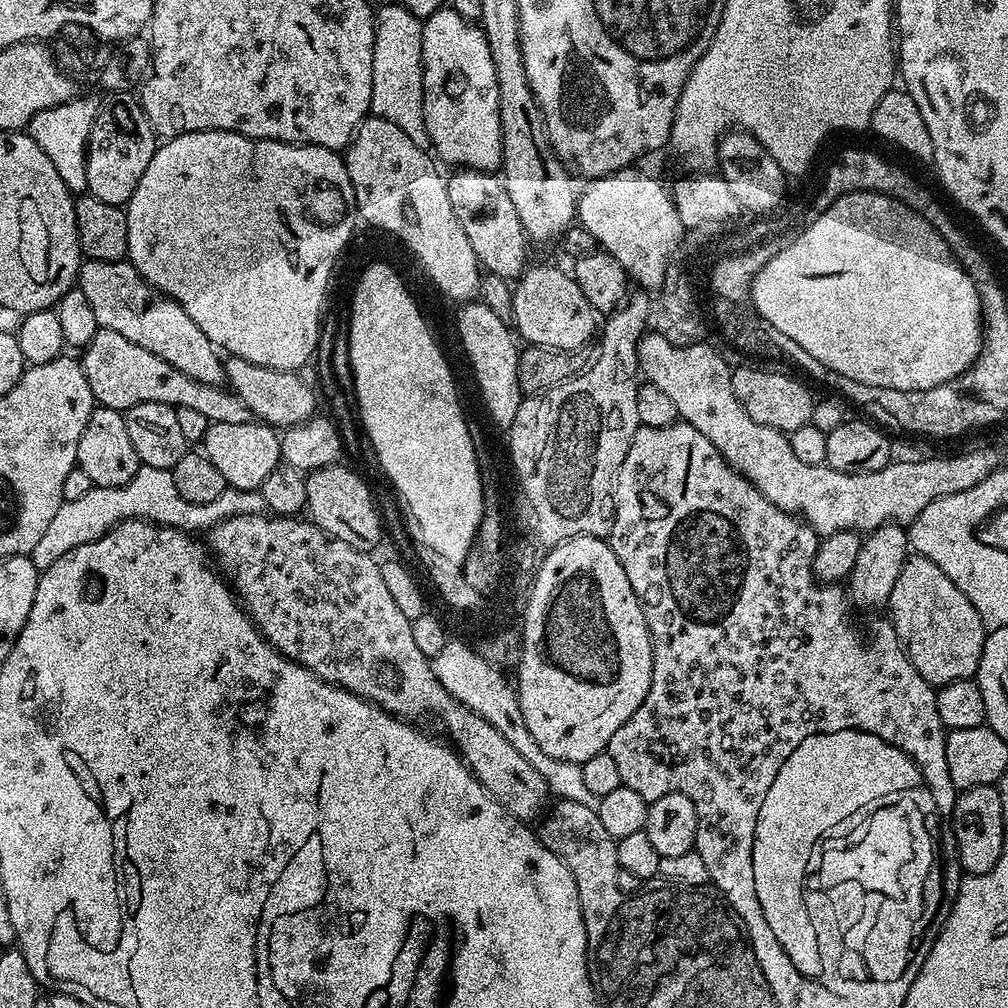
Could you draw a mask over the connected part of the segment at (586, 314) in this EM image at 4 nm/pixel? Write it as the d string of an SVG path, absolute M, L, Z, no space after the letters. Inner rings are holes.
M540 264L529 267L512 288L513 314L511 321L521 341L529 345L537 344L543 348L557 348L563 352L574 352L585 347L588 339L593 339L598 328L598 313L586 302L586 294L578 290L578 282L567 271L555 268L552 264Z

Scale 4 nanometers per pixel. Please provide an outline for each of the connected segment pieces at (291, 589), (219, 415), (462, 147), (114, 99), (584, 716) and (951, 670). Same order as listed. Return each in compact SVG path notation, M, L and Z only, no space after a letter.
M271 514L231 516L221 520L219 524L213 525L207 536L207 547L210 549L219 571L224 574L240 572L240 581L234 584L234 588L238 593L238 599L244 611L254 621L257 630L270 642L270 646L277 648L287 660L292 660L295 664L301 664L302 667L310 669L319 680L325 680L327 684L335 684L337 688L344 688L346 691L360 696L363 700L370 701L371 704L377 704L383 712L389 712L391 716L399 716L409 722L416 722L419 721L418 718L424 711L428 711L448 731L449 737L447 736L447 739L451 741L456 751L459 752L461 760L474 774L474 778L515 820L532 822L532 819L534 819L533 821L535 821L549 807L550 793L546 786L546 778L542 778L542 774L538 774L538 770L534 770L534 766L530 766L530 762L526 762L526 758L522 758L522 754L518 754L518 750L514 750L514 746L510 746L510 741L504 735L498 734L498 730L494 730L494 726L490 726L490 722L486 722L486 718L482 718L477 712L470 711L466 705L457 702L444 689L442 682L434 674L431 659L424 656L422 650L418 650L418 642L414 642L412 621L408 620L406 614L402 614L402 610L398 610L398 606L394 603L394 597L390 595L390 589L387 588L385 580L382 579L380 564L377 561L372 561L368 557L371 555L365 549L355 548L341 540L333 540L321 528L307 519L293 518L291 516L273 516Z
M97 327L87 340L88 349L82 355L82 363L86 382L90 382L92 399L99 407L125 413L142 402L162 402L174 409L198 410L198 414L205 416L209 424L253 419L252 411L235 392L219 384L198 382L190 378L190 374L174 370L170 362L162 362L158 354L150 354L150 350L142 346L134 346L134 342L122 338L122 334L115 330Z
M437 10L423 25L424 121L435 155L460 170L499 169L504 151L500 145L498 82L483 28L451 10Z
M131 91L113 92L100 102L87 144L87 191L94 198L111 204L127 205L138 186L150 158L154 158L158 137L142 110L139 99Z
M575 536L573 540L562 542L552 548L548 555L539 561L535 569L535 577L531 588L526 593L527 604L523 608L524 628L522 627L522 643L520 645L521 660L515 669L514 687L516 696L520 700L522 718L526 718L526 730L530 730L534 742L550 758L570 762L571 764L584 764L586 758L594 758L594 754L607 749L610 738L614 738L614 730L622 726L642 706L646 694L650 690L652 681L652 636L648 632L648 620L644 617L642 606L634 594L634 586L630 586L630 578L626 578L626 570L622 570L622 562L614 554L611 543L598 536Z
M909 555L898 582L894 582L894 590L890 590L886 608L892 611L890 622L896 637L904 643L914 670L928 684L939 686L975 677L986 635L984 623L978 618L978 610L970 606L970 598L930 558Z

